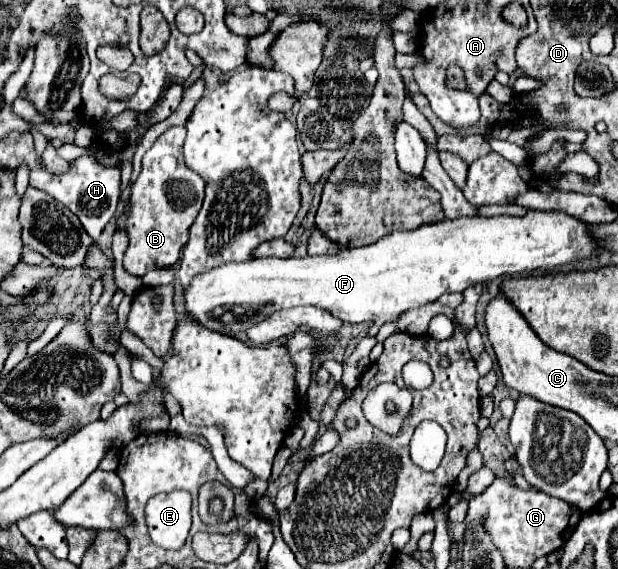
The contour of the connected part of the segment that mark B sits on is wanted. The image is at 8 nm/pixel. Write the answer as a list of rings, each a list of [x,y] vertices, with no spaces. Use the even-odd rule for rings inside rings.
[[[175,126],[155,140],[155,144],[145,152],[143,170],[133,184],[131,214],[127,218],[119,216],[119,224],[125,224],[129,234],[129,248],[123,258],[123,268],[133,276],[173,266],[187,244],[189,228],[201,210],[205,182],[199,174],[187,168],[181,152],[183,140],[185,126]]]

